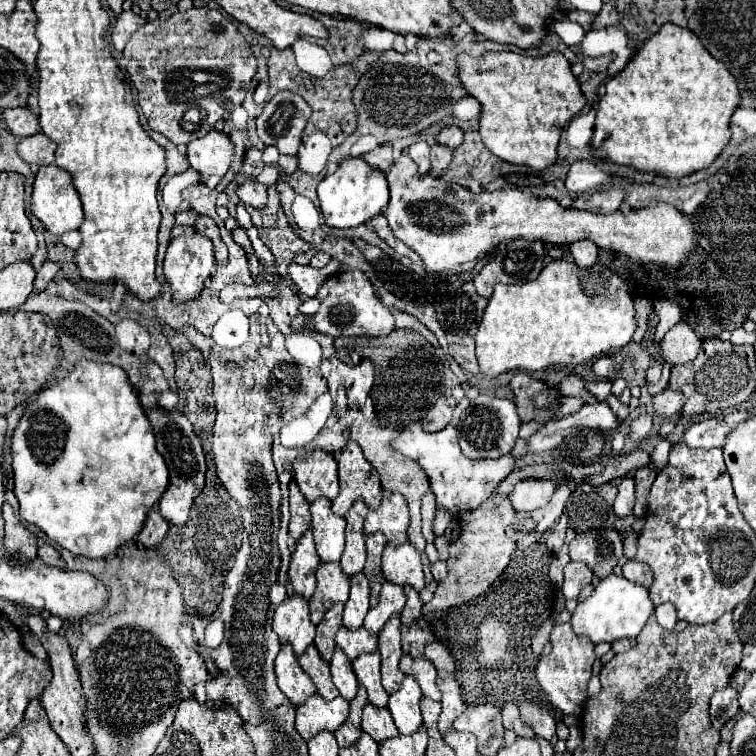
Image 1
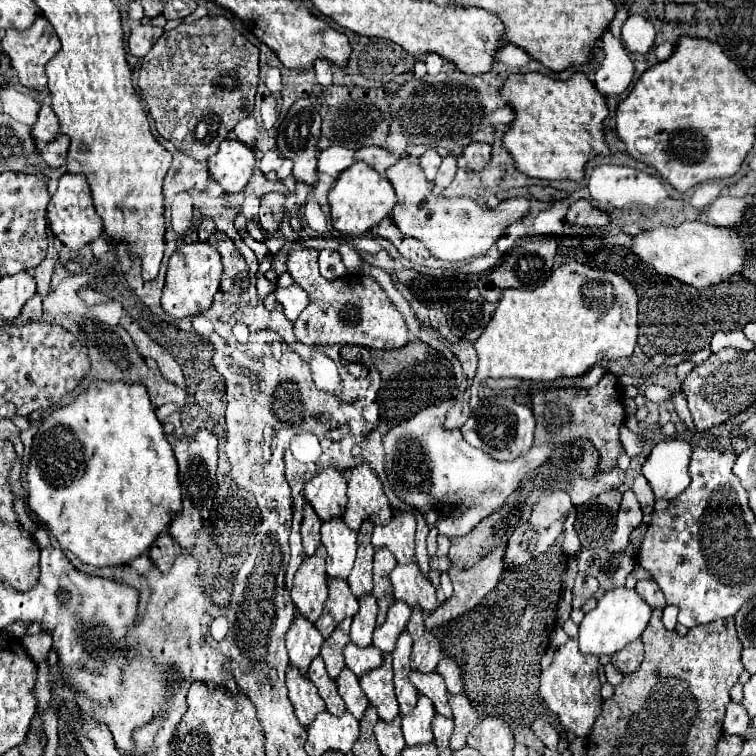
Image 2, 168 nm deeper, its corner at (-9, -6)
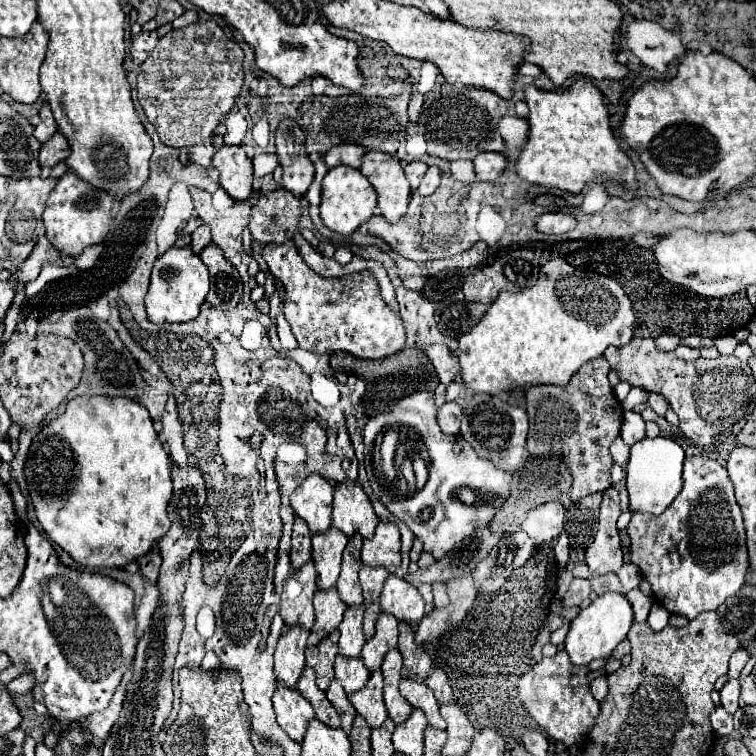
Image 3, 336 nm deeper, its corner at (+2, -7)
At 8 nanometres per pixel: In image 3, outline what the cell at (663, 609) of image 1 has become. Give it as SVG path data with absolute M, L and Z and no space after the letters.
M654 602L647 617L647 623L651 625L653 631L661 631L665 625L668 625L670 617L669 611L665 611L665 607L661 607L659 602Z

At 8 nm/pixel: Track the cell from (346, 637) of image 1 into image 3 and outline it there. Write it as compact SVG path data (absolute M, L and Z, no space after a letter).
M337 655L337 659L335 659L335 679L343 685L343 689L347 693L359 691L367 683L369 675L371 673L367 671L367 667L361 663L359 657L345 659L343 655Z

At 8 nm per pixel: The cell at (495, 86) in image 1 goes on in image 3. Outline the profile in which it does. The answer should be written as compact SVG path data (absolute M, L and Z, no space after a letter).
M579 79L565 91L543 91L543 89L537 89L535 85L527 85L525 103L529 107L529 113L525 117L529 121L527 123L529 131L527 131L527 143L519 151L519 157L515 163L515 171L521 179L543 185L543 187L557 187L569 193L581 193L585 185L593 181L603 181L603 177L623 181L629 189L637 189L633 163L623 151L619 151L617 139L609 129L609 111L605 107L603 93L593 83Z

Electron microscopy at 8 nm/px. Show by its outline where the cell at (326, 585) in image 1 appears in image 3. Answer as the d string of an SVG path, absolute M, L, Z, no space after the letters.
M317 589L317 595L313 597L313 605L315 605L315 615L317 621L311 629L309 635L309 645L317 645L321 639L325 639L333 629L337 629L337 625L343 619L343 613L347 609L347 605L339 599L337 589Z

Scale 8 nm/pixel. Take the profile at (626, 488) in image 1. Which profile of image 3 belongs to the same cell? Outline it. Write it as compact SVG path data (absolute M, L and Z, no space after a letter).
M609 487L603 493L601 513L599 513L599 531L595 535L595 541L585 551L585 563L593 573L609 573L619 571L623 565L623 553L619 545L619 529L617 519L621 515L619 509L619 491L615 487Z

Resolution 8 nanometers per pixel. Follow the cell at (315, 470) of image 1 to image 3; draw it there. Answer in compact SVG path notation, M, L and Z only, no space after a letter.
M315 473L291 493L291 507L303 521L307 521L311 533L327 531L331 527L331 501L333 485Z

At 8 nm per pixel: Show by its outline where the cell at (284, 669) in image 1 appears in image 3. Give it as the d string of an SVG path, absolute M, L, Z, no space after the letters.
M277 685L277 691L273 695L273 707L277 713L279 727L297 743L301 743L307 723L315 719L315 711L309 705L307 699L297 689L281 687Z

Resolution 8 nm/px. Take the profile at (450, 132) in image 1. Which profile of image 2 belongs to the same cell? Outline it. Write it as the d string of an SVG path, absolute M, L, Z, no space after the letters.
M474 142L470 144L464 154L462 154L466 160L468 160L468 166L472 170L482 170L488 162L490 162L490 156L492 156L492 146L490 144L482 144L482 142Z

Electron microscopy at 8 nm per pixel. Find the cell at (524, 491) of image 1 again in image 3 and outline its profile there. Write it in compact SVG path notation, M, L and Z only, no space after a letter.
M549 501L541 507L533 507L527 511L527 519L523 521L523 529L533 539L533 547L537 543L549 543L563 533L565 525L565 507L559 501Z

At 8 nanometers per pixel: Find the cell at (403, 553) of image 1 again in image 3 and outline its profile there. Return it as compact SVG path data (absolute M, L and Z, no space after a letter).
M391 573L381 593L381 609L395 615L399 621L417 625L425 615L425 601L417 587Z

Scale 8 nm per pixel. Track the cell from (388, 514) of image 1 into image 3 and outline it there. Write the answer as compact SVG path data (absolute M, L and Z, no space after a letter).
M383 521L377 525L371 539L363 541L361 561L365 565L379 565L391 573L401 565L401 535L395 523Z

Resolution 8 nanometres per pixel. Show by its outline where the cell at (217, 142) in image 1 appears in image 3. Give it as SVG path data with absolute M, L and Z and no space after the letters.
M223 145L213 155L211 165L219 171L219 185L231 195L231 199L239 201L239 199L247 199L251 195L253 165L241 145L239 147Z

